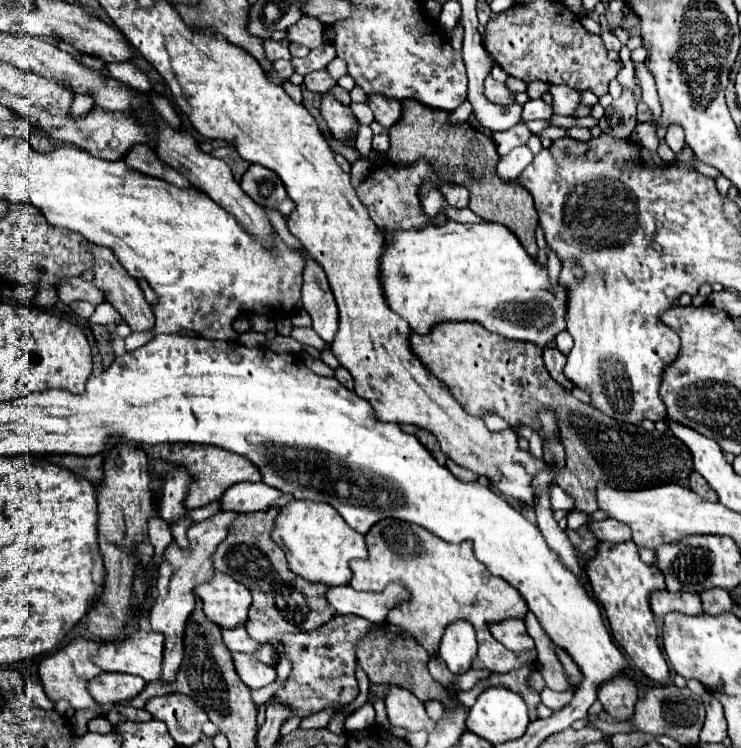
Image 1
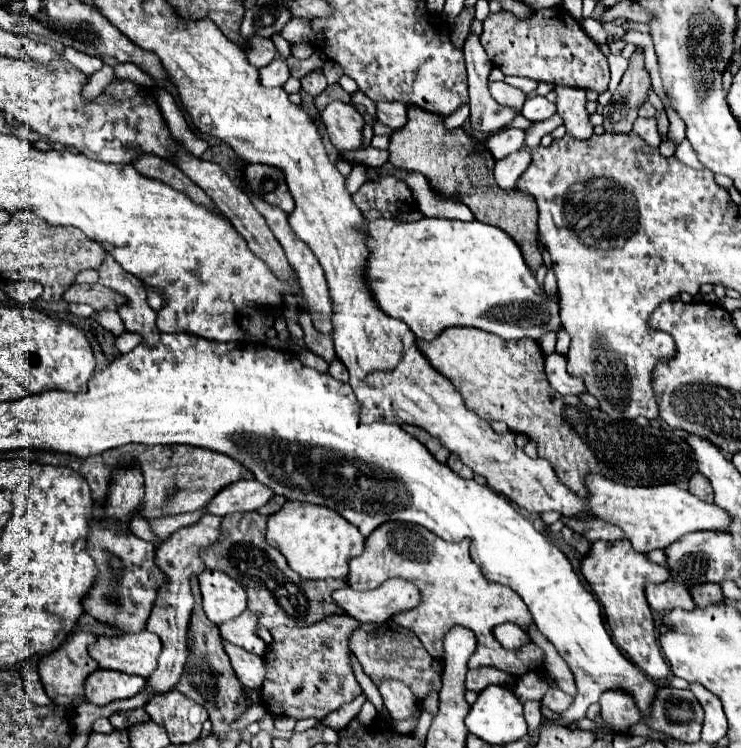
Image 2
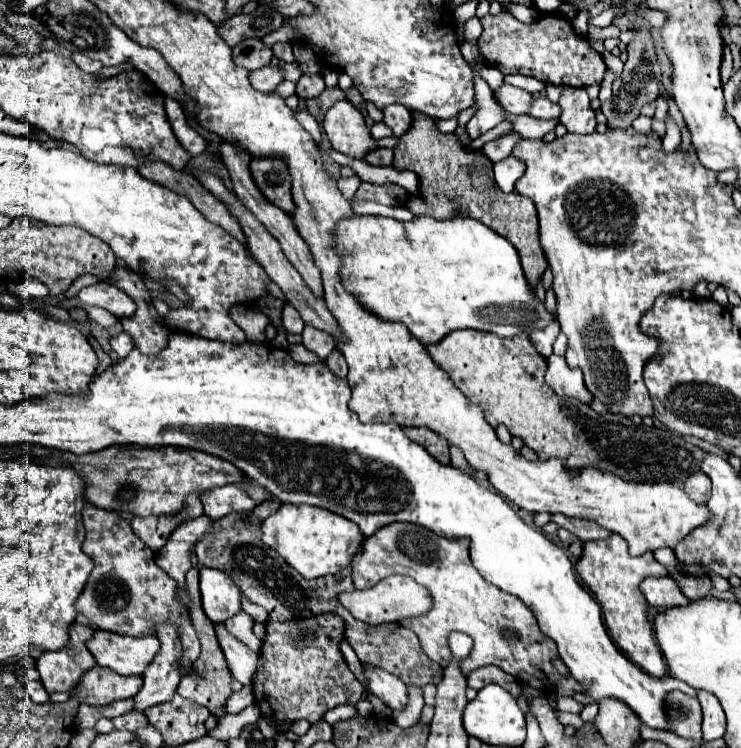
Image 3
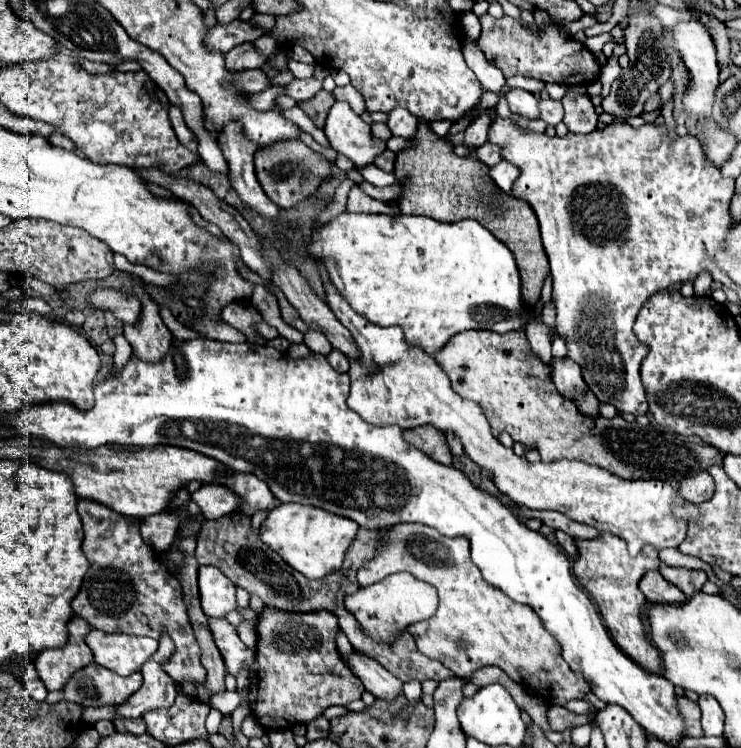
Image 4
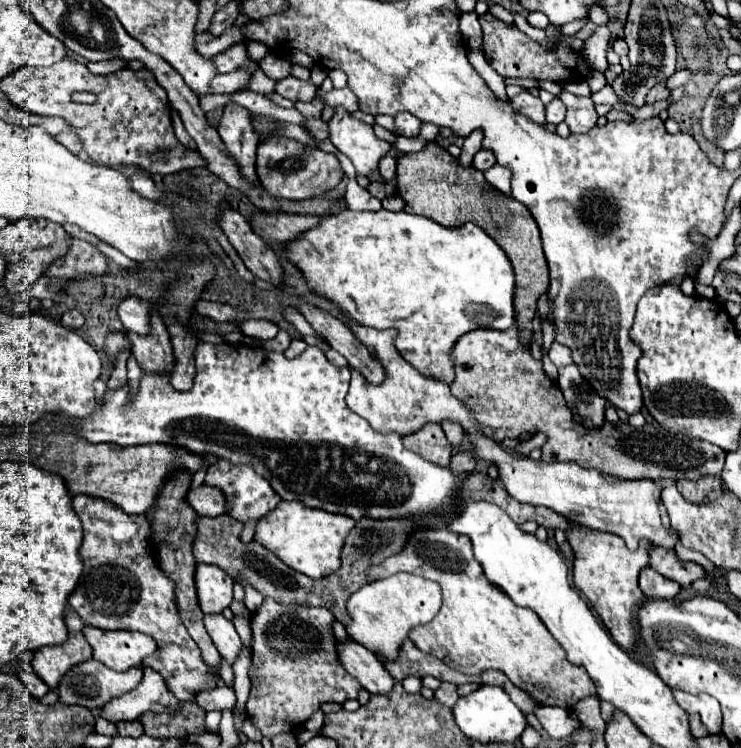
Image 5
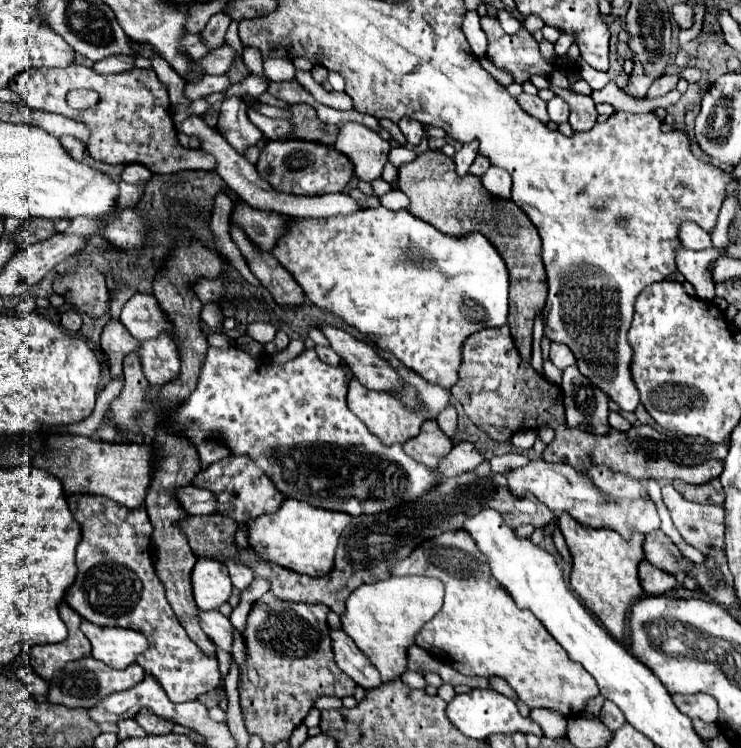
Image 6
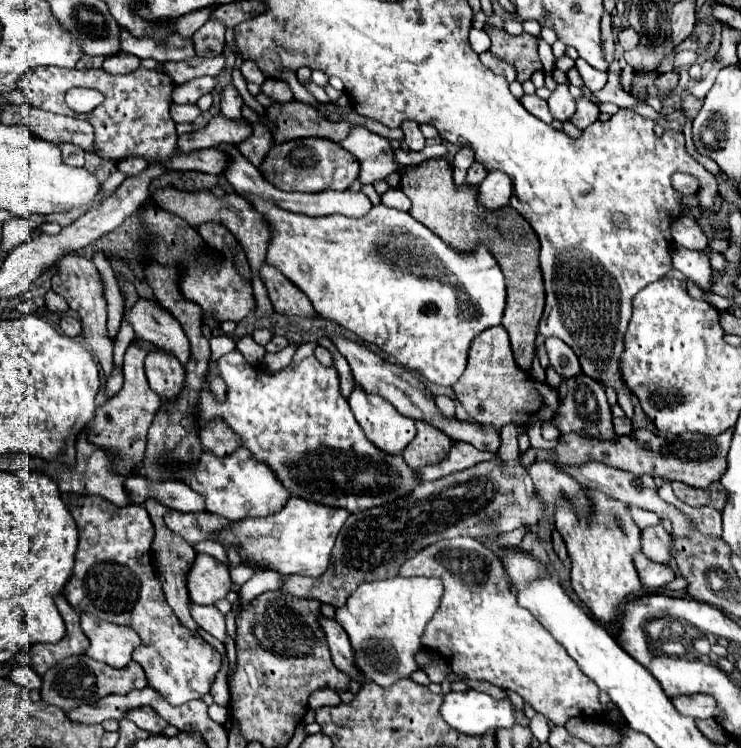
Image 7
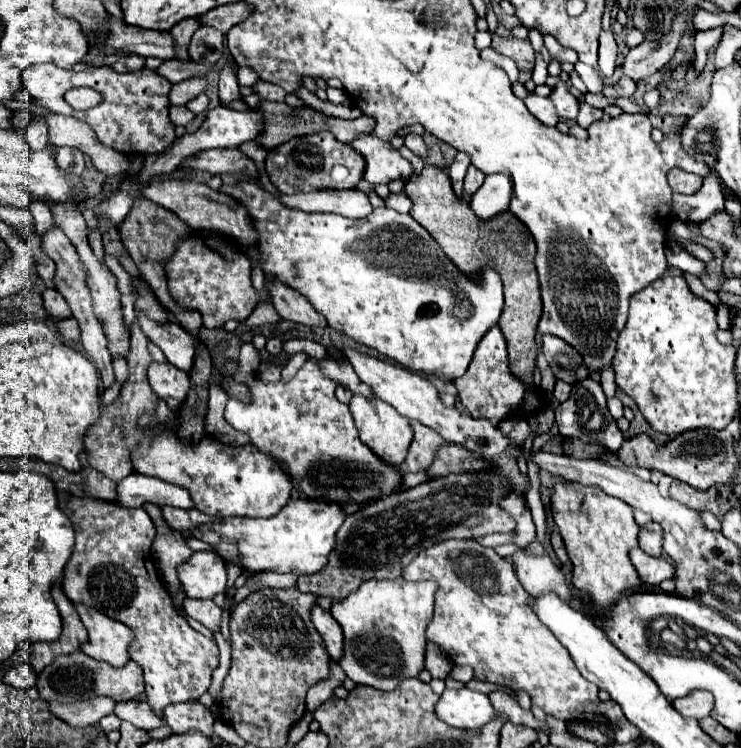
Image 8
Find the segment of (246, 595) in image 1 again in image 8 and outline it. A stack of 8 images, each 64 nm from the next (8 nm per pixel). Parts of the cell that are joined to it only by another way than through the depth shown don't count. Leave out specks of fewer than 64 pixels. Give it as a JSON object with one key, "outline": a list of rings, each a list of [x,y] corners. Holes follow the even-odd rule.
{"outline":[[[194,552],[194,558],[190,558],[190,562],[186,562],[186,566],[180,566],[178,576],[180,576],[182,588],[188,598],[212,600],[216,594],[226,592],[226,582],[228,582],[226,562],[216,552]]]}

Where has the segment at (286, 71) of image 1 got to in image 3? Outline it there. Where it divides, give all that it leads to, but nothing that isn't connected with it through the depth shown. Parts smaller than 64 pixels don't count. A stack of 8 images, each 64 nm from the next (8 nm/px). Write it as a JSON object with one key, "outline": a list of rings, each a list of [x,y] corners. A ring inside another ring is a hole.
{"outline":[[[270,64],[266,68],[250,72],[250,78],[252,78],[256,90],[262,90],[262,92],[276,90],[276,86],[284,80],[284,70],[278,64]]]}

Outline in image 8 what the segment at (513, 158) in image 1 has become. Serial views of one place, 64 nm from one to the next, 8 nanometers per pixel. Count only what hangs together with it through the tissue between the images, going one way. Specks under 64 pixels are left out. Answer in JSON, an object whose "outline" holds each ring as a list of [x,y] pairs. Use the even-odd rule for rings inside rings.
{"outline":[[[488,174],[484,184],[470,198],[470,206],[478,212],[478,218],[492,218],[498,212],[508,210],[512,198],[512,182],[504,174]]]}

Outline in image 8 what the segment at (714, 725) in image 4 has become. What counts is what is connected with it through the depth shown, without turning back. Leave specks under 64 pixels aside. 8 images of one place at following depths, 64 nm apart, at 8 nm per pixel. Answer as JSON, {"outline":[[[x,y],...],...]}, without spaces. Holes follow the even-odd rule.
{"outline":[[[696,690],[694,694],[688,694],[686,698],[678,698],[672,702],[674,708],[682,714],[682,716],[688,716],[688,718],[706,718],[710,716],[712,708],[714,708],[714,698],[712,694],[706,694],[706,692],[700,692]]]}

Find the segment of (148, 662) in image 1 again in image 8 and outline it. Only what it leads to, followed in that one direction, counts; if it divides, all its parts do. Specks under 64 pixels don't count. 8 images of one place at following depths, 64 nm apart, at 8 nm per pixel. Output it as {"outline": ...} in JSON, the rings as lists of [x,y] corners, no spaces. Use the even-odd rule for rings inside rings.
{"outline":[[[76,606],[82,624],[88,630],[88,642],[82,646],[82,652],[94,660],[108,662],[116,668],[124,666],[130,660],[128,646],[134,640],[132,630],[124,624],[106,618],[94,610],[86,610],[86,606]]]}

